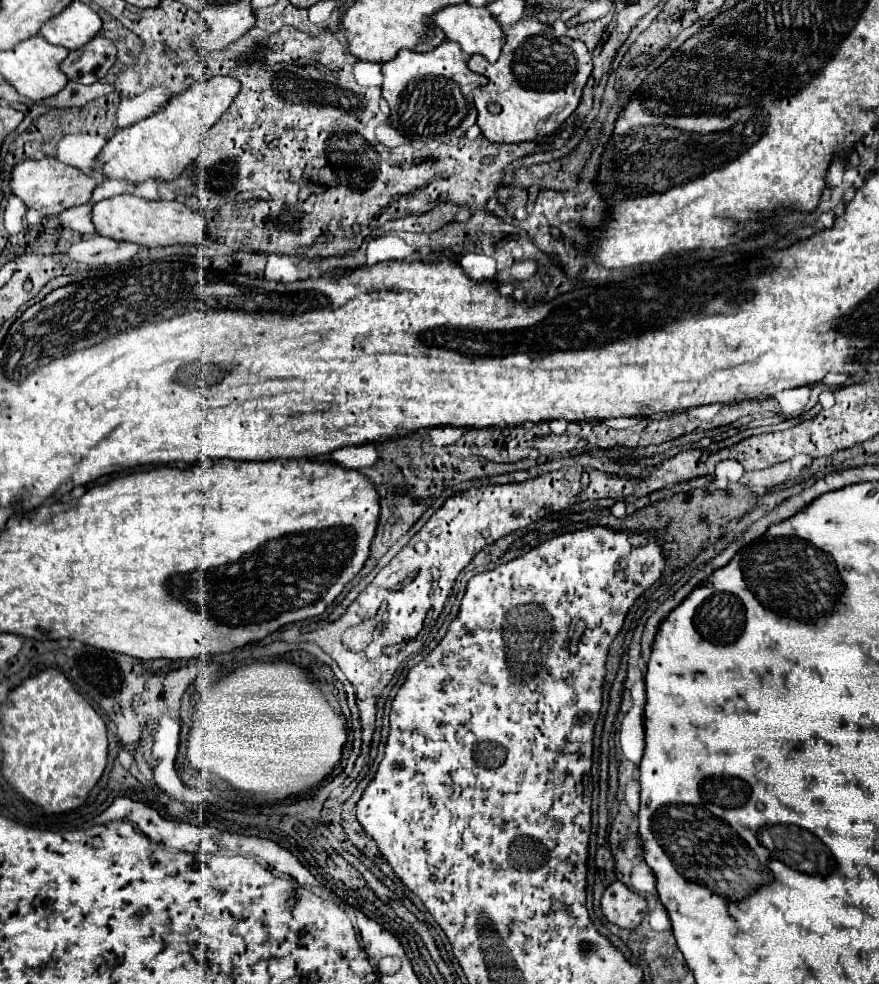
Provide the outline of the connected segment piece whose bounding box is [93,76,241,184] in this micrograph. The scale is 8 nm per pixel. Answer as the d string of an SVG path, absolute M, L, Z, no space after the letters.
M215 76L211 80L193 84L185 92L177 94L157 114L133 126L119 128L101 150L93 170L103 176L125 178L133 184L143 182L147 178L175 180L189 164L197 160L201 136L209 132L211 126L227 112L239 90L241 82L231 76Z

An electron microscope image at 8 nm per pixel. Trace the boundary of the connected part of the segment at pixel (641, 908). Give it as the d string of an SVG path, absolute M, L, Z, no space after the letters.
M617 880L603 892L601 910L611 924L633 930L647 912L647 900Z

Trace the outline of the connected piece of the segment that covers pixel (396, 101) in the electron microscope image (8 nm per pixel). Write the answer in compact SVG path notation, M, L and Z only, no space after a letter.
M443 42L423 54L401 50L391 62L385 62L381 90L391 108L393 128L415 142L449 142L465 136L477 120L469 92L487 84L487 78L469 70L467 60L457 42Z

